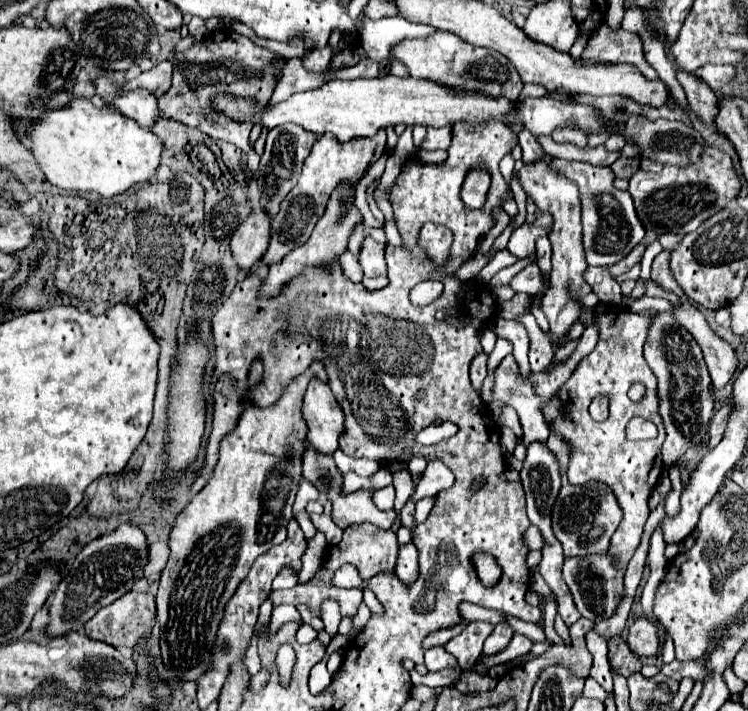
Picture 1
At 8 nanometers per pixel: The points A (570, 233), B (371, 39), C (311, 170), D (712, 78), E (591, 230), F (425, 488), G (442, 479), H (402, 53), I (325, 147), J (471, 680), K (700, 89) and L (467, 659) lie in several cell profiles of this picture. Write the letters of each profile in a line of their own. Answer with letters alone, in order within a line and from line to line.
A
B
C I
D
E
F G
H
J
K
L

